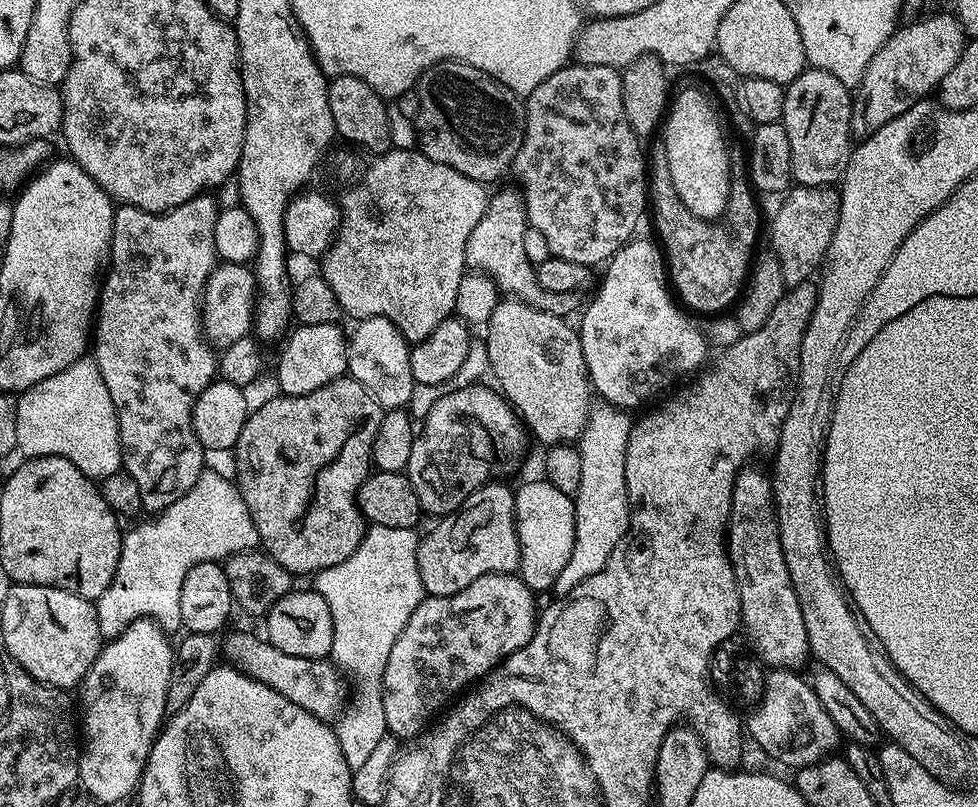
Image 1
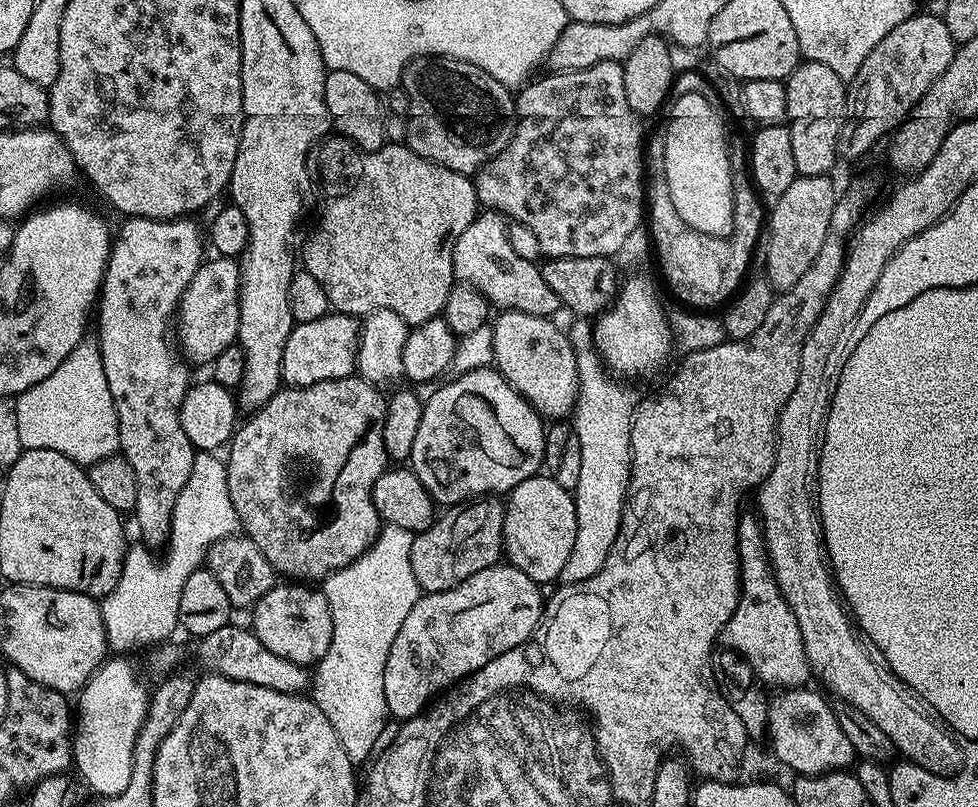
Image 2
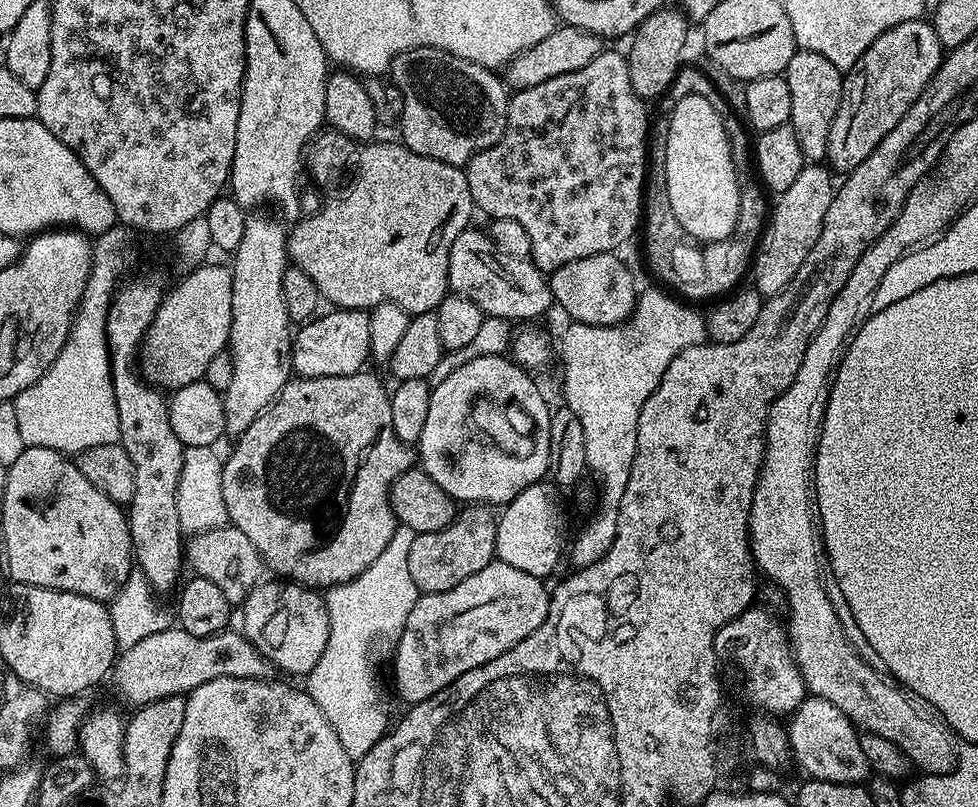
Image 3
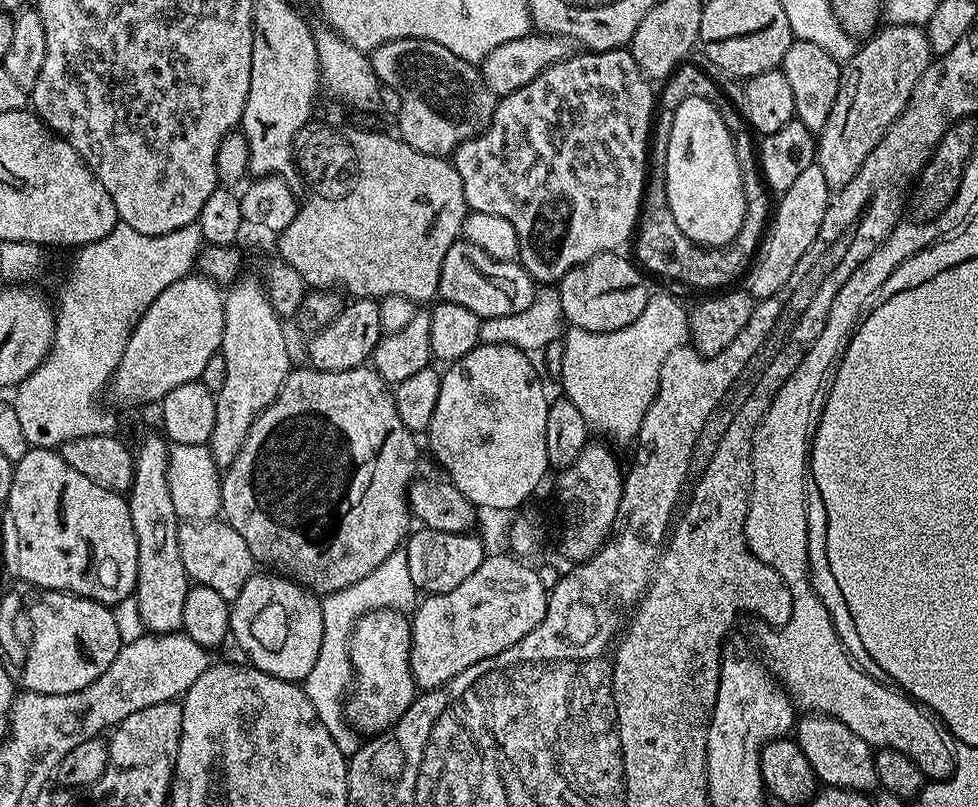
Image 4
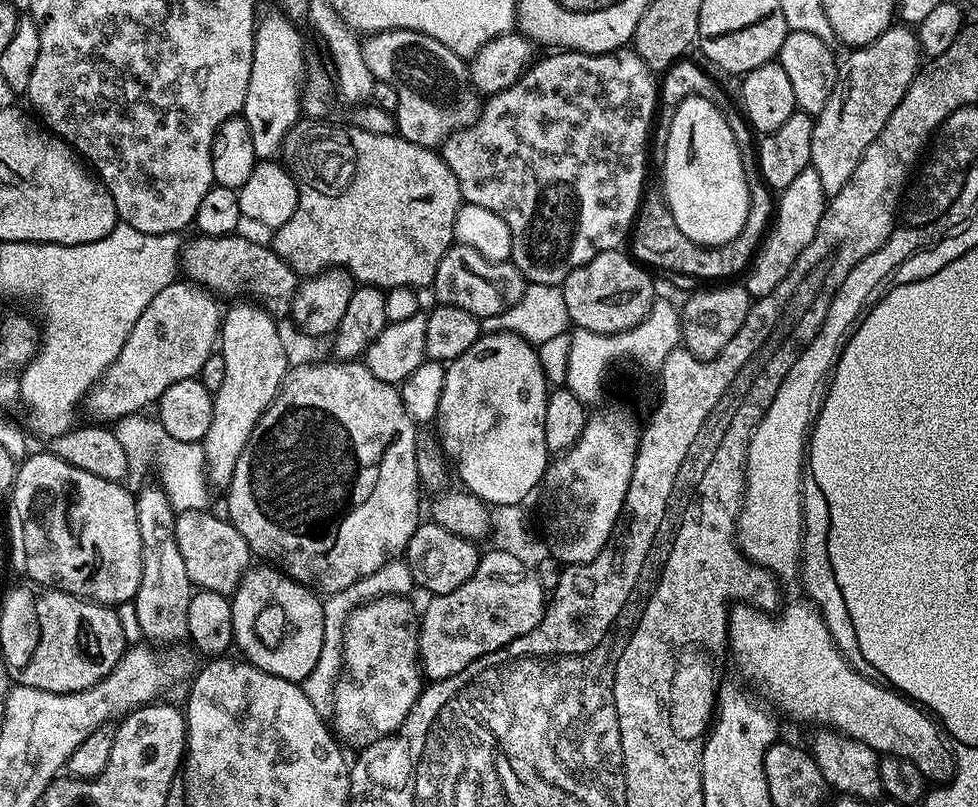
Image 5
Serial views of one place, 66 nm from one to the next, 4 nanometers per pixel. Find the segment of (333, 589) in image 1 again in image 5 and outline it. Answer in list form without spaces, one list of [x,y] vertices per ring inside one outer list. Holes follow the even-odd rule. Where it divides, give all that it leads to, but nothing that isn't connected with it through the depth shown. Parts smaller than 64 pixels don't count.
[[[395,560],[389,561],[378,570],[374,570],[374,574],[354,582],[354,586],[346,586],[346,590],[331,593],[323,601],[324,637],[322,638],[322,654],[318,654],[318,666],[314,666],[314,670],[310,670],[310,674],[306,674],[306,678],[302,681],[306,698],[310,698],[310,702],[314,702],[314,710],[318,710],[321,714],[329,711],[332,702],[332,691],[336,689],[336,682],[339,680],[342,671],[344,623],[347,620],[348,613],[359,607],[363,602],[370,601],[378,596],[408,594],[411,588],[414,588],[412,571],[409,570],[407,563]]]

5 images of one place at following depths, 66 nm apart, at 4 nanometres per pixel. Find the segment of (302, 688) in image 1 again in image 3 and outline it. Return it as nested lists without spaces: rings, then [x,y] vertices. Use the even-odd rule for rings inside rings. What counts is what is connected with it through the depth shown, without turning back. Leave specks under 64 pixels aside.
[[[169,626],[117,655],[110,673],[116,692],[131,706],[152,704],[170,696],[184,696],[214,678],[263,680],[269,675],[268,659],[248,641],[243,631],[225,630],[209,636],[195,636],[179,626]]]

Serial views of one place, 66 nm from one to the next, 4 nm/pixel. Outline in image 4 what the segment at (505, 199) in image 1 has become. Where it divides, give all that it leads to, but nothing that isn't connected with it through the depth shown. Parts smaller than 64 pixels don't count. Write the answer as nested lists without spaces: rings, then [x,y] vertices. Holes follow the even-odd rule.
[[[463,238],[446,250],[446,262],[442,262],[439,299],[454,302],[474,310],[481,320],[502,318],[506,314],[518,314],[534,302],[538,291],[537,281],[516,260],[496,260],[482,246],[474,246]]]

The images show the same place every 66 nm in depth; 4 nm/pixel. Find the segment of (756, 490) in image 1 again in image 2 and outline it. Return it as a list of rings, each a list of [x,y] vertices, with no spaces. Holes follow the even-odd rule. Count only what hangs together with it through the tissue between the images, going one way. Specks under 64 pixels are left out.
[[[745,511],[738,522],[738,558],[740,559],[740,601],[726,626],[720,632],[719,643],[723,647],[742,654],[750,662],[754,674],[761,684],[776,690],[805,687],[813,679],[812,667],[806,658],[806,646],[802,642],[802,630],[798,626],[798,618],[794,618],[794,610],[786,602],[782,590],[772,573],[772,563],[768,560],[768,551],[764,541],[764,525],[755,511]]]

